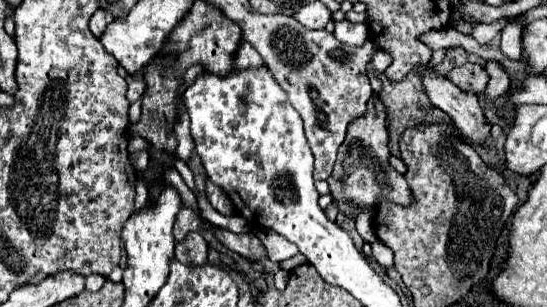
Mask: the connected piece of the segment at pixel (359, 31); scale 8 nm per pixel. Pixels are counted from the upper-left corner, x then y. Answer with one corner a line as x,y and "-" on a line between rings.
340,21
340,23
336,23
334,35
336,35
336,39
340,39
346,45
364,45
364,41
368,39
368,27
366,27
366,23

